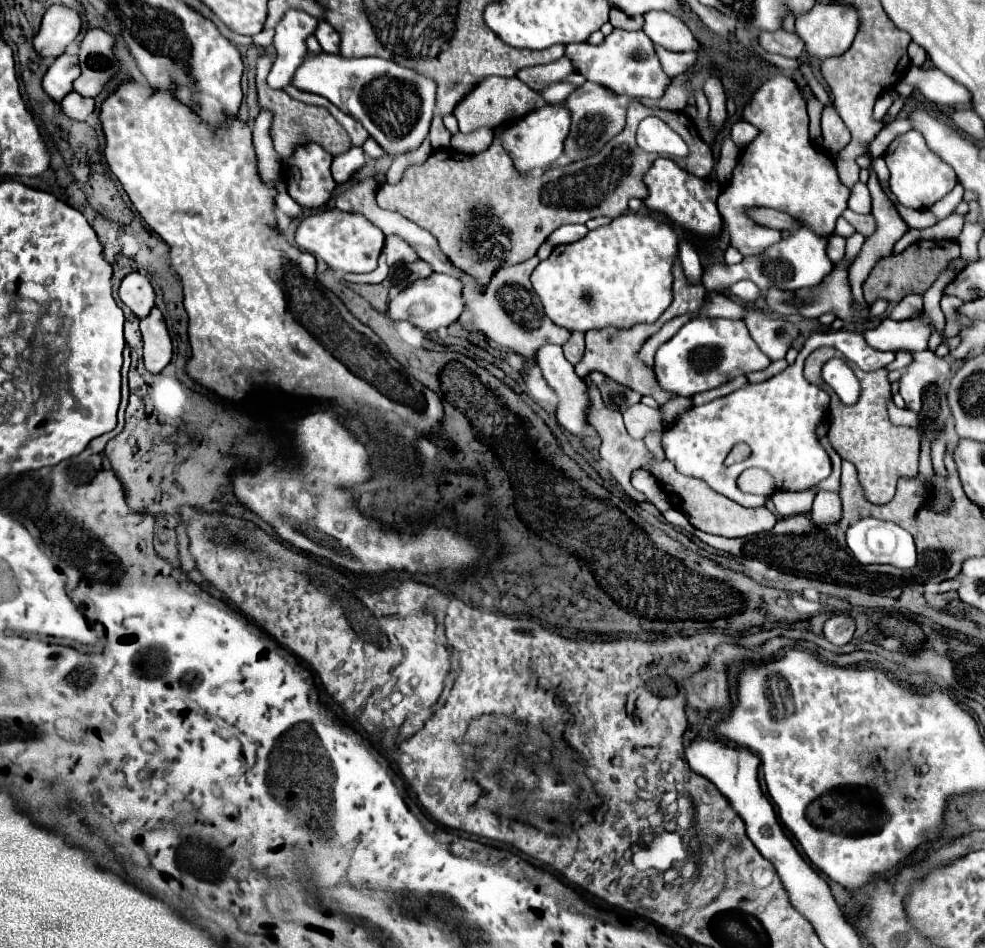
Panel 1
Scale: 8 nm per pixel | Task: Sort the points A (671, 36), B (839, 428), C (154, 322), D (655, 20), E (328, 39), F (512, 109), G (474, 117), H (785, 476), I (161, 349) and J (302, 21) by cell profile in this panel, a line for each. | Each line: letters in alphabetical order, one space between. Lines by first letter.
A D
B
C I
E
F G
H
J

